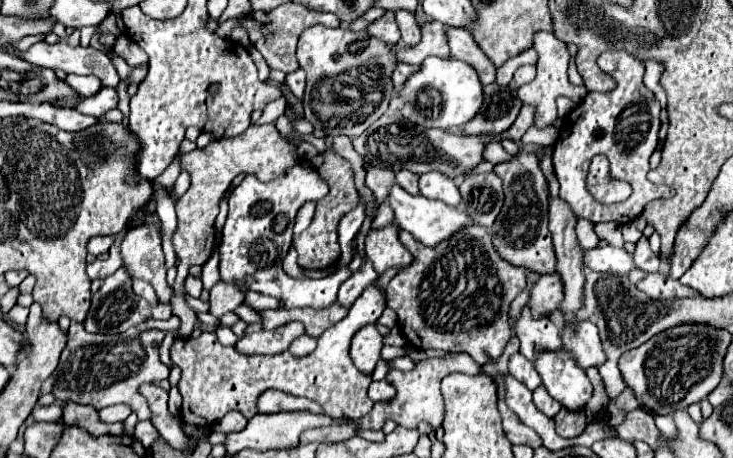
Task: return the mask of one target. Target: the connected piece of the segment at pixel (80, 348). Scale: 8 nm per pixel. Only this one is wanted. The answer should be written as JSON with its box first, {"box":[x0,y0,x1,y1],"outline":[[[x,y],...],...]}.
{"box":[53,321,169,421],"outline":[[[71,321],[69,343],[63,349],[59,367],[55,369],[53,395],[59,401],[73,401],[103,409],[115,403],[127,403],[139,415],[139,421],[151,419],[147,401],[139,395],[141,383],[153,383],[169,377],[169,367],[159,361],[159,345],[165,331],[139,331],[129,329],[121,335],[91,335],[83,329],[83,323]]]}

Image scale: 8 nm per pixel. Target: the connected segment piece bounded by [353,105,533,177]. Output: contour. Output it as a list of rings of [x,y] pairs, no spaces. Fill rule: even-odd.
[[[523,105],[519,117],[515,119],[515,123],[511,125],[509,131],[505,131],[503,135],[497,137],[459,137],[453,135],[449,131],[441,131],[441,129],[423,129],[423,131],[415,131],[415,125],[405,119],[403,115],[395,113],[395,115],[383,115],[379,121],[373,123],[373,127],[369,127],[361,137],[357,137],[353,141],[355,151],[371,165],[375,167],[391,167],[393,171],[413,171],[417,175],[423,175],[427,171],[439,171],[447,177],[461,177],[467,171],[471,171],[477,163],[483,161],[481,153],[487,141],[503,141],[507,137],[511,139],[521,139],[525,129],[529,129],[533,125],[533,107]]]

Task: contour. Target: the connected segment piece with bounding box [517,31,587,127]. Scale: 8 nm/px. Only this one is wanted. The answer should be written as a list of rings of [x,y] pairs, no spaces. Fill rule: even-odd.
[[[539,31],[535,35],[535,51],[539,53],[539,63],[537,63],[537,77],[531,81],[531,83],[525,83],[523,87],[519,87],[517,95],[523,103],[531,103],[535,105],[537,109],[537,115],[535,115],[535,127],[547,127],[551,125],[555,119],[557,119],[557,97],[563,97],[563,95],[571,95],[571,99],[575,103],[579,103],[585,95],[587,95],[587,89],[585,87],[575,87],[569,83],[567,79],[567,65],[569,65],[569,51],[565,47],[563,41],[559,41],[553,33],[543,33]]]

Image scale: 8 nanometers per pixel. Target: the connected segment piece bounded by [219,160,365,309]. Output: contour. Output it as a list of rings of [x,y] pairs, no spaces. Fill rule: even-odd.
[[[300,160],[293,167],[287,169],[287,173],[279,175],[279,183],[261,183],[257,177],[253,175],[247,175],[243,179],[241,185],[237,185],[231,195],[229,195],[229,217],[225,221],[225,227],[221,231],[221,245],[219,245],[219,257],[221,257],[221,263],[219,263],[219,269],[221,269],[221,279],[223,281],[235,281],[239,283],[241,287],[249,287],[251,291],[259,291],[263,295],[273,295],[277,299],[281,299],[285,303],[285,307],[327,307],[335,301],[337,297],[337,289],[341,287],[341,283],[351,275],[351,269],[347,267],[353,258],[352,254],[352,242],[353,233],[359,231],[363,219],[365,219],[365,199],[361,197],[359,199],[359,207],[353,209],[349,213],[345,214],[338,225],[338,241],[341,247],[341,255],[338,260],[337,271],[333,271],[331,275],[323,277],[323,279],[317,279],[313,281],[313,295],[303,295],[305,293],[305,287],[303,287],[303,281],[299,279],[293,279],[289,277],[283,269],[281,269],[281,263],[285,259],[285,255],[289,253],[289,247],[291,247],[291,241],[293,241],[293,225],[295,225],[295,215],[299,211],[301,205],[305,205],[307,201],[319,201],[321,197],[325,197],[329,191],[327,183],[319,177],[317,169],[307,163],[307,161]]]

